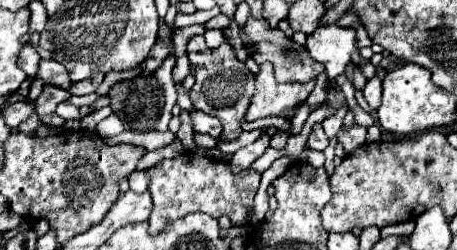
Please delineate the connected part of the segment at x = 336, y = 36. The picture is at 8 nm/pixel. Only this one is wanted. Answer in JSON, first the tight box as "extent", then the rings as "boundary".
{"extent":[305,24,357,80],"boundary":[[[337,24],[321,26],[307,36],[305,48],[313,60],[325,66],[329,78],[335,80],[351,62],[351,52],[357,50],[355,28],[341,28]]]}

